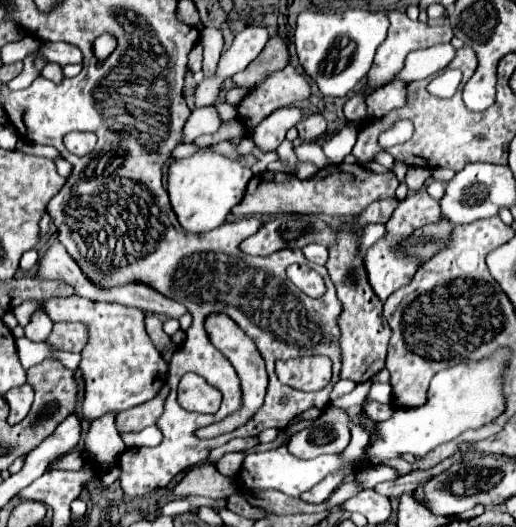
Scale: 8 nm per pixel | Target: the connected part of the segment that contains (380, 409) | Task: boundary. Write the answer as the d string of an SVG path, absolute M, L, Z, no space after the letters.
M366 399L362 403L362 411L374 419L374 421L384 421L388 419L392 413L394 413L394 407L392 405L384 405L384 403L378 403L378 401L372 401L372 399Z

